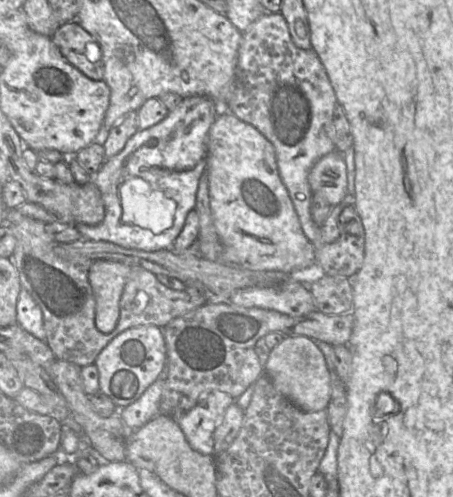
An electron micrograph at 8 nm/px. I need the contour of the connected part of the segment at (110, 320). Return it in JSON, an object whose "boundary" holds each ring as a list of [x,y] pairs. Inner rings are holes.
{"boundary":[[[97,260],[89,271],[95,300],[97,329],[111,333],[117,326],[120,316],[120,299],[131,272],[131,267],[120,262]]]}

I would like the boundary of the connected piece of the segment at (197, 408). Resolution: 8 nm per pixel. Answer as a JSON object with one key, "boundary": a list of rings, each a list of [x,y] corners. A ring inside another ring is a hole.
{"boundary":[[[214,390],[199,399],[187,413],[174,419],[193,450],[214,455],[214,431],[227,408],[234,402],[235,399],[229,394]]]}

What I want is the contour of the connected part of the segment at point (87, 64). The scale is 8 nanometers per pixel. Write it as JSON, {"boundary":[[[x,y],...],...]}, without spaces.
{"boundary":[[[76,19],[61,24],[51,36],[51,41],[66,61],[77,68],[85,76],[92,80],[103,80],[104,65],[102,62],[102,53],[101,59],[98,61],[92,62],[88,59],[86,55],[87,44],[96,42],[96,40],[79,24]]]}

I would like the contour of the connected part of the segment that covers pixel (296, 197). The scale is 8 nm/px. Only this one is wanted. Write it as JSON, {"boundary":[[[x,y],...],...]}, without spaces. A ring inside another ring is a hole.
{"boundary":[[[280,12],[263,13],[242,33],[234,83],[226,111],[254,126],[273,145],[280,179],[293,203],[302,231],[313,245],[319,245],[320,227],[313,222],[310,214],[313,192],[308,176],[321,157],[336,151],[333,112],[337,103],[335,91],[319,57],[313,49],[300,49],[293,43],[287,22]]]}

